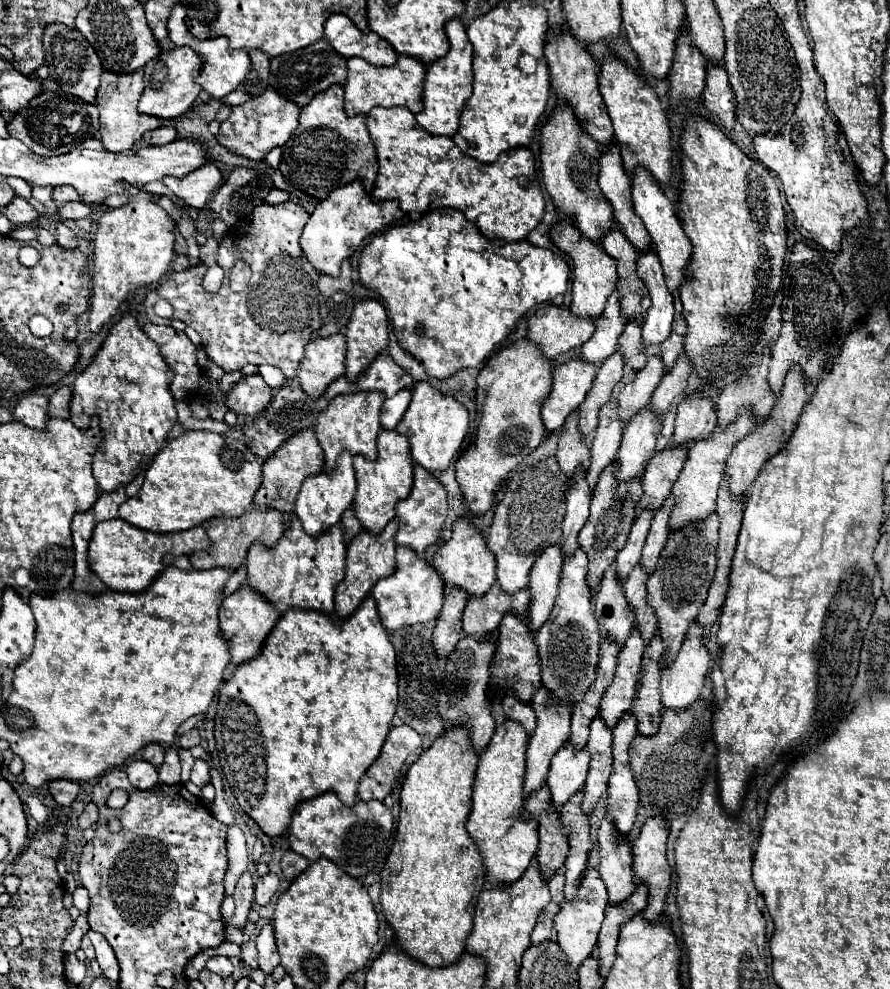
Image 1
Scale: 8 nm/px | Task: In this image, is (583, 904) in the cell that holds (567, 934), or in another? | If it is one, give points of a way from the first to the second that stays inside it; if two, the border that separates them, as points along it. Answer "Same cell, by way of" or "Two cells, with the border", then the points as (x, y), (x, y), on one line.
Same cell, by way of (581, 916)

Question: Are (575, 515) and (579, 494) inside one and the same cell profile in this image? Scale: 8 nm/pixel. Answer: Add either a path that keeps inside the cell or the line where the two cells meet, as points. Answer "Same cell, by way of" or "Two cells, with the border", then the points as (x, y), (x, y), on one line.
Same cell, by way of (573, 505)

